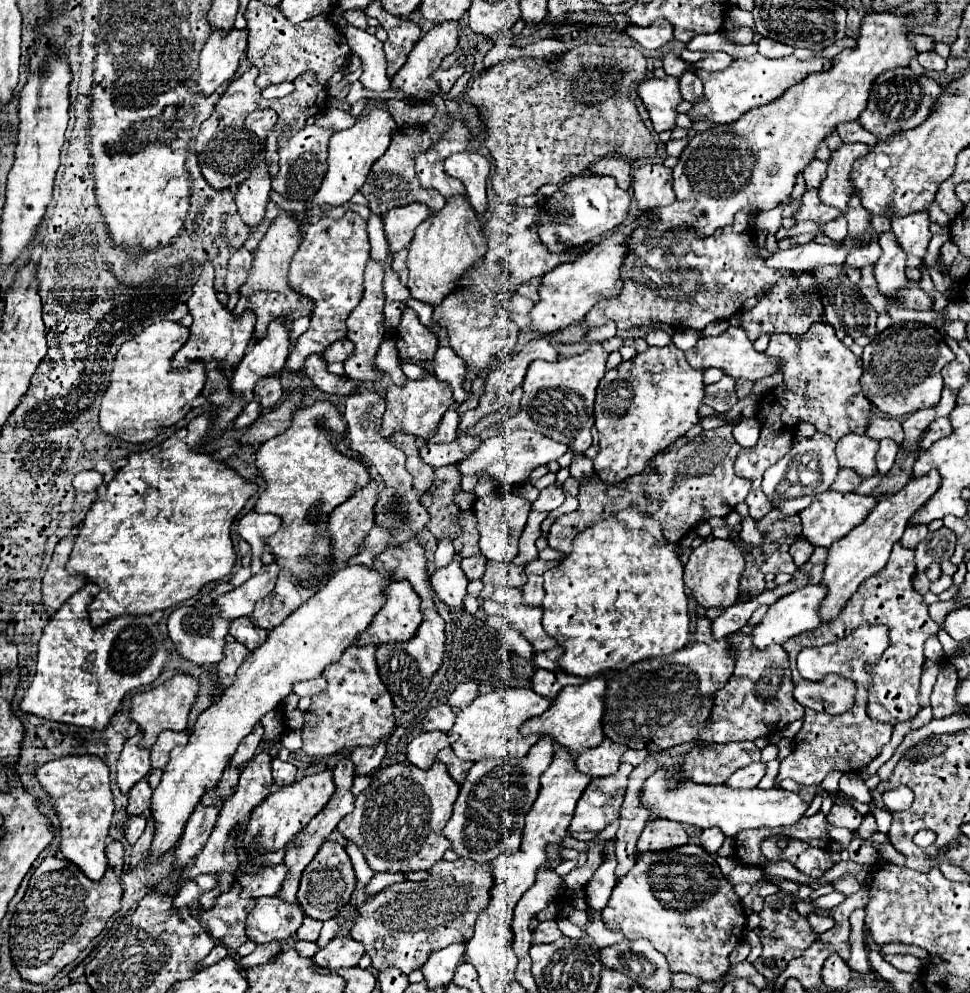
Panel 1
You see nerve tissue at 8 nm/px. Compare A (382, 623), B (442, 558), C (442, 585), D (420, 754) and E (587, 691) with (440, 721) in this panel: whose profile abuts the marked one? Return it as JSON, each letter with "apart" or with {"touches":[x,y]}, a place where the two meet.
{"A":"apart","B":"apart","C":"apart","D":{"touches":[437,729]},"E":"apart"}

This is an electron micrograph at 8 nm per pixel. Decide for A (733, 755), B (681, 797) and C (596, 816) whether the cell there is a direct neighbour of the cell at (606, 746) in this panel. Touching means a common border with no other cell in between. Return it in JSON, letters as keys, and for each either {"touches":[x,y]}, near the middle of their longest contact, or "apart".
{"A":"apart","B":"apart","C":{"touches":[607,775]}}

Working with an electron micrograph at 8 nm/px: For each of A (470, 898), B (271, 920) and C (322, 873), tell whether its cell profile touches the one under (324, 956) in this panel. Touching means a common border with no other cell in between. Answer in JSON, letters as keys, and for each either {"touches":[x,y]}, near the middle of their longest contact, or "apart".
{"A":{"touches":[358,941]},"B":"apart","C":"apart"}

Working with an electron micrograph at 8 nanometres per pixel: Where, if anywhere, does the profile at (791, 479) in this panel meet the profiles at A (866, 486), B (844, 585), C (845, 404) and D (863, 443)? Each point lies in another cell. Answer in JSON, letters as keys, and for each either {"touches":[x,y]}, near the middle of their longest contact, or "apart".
{"A":"apart","B":"apart","C":{"touches":[781,457]},"D":{"touches":[836,456]}}

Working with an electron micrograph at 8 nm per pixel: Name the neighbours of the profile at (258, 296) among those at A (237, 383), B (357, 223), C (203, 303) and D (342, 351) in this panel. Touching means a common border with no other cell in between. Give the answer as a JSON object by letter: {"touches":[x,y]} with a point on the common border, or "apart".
{"A":{"touches":[268,324]},"B":{"touches":[288,274]},"C":{"touches":[254,315]},"D":"apart"}

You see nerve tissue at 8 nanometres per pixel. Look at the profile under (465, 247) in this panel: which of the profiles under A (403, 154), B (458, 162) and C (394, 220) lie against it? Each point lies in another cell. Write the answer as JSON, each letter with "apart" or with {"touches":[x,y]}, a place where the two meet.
{"A":{"touches":[442,206]},"B":{"touches":[472,205]},"C":{"touches":[416,228]}}

